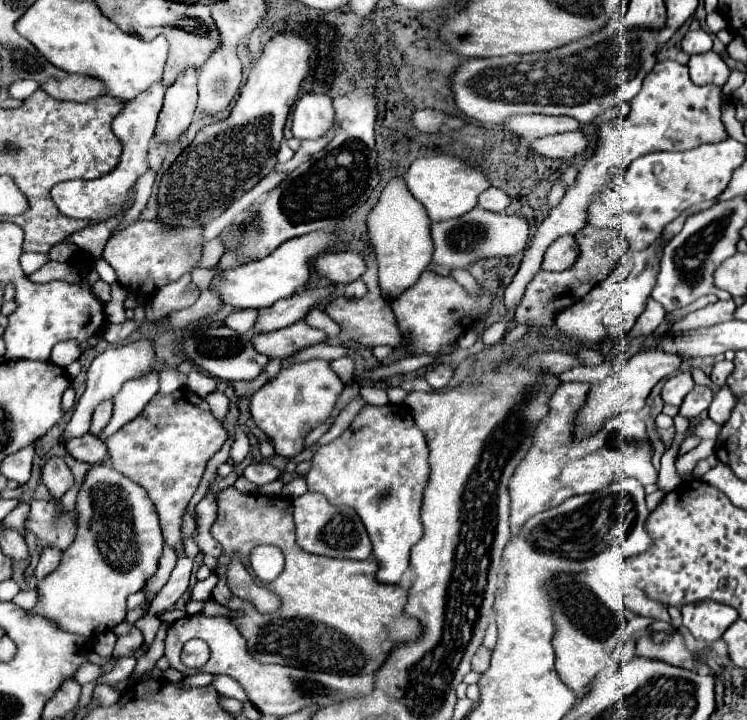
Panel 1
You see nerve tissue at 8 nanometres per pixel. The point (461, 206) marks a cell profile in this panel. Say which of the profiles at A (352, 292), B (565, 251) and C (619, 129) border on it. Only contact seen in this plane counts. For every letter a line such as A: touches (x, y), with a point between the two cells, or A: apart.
A: apart
B: apart
C: apart

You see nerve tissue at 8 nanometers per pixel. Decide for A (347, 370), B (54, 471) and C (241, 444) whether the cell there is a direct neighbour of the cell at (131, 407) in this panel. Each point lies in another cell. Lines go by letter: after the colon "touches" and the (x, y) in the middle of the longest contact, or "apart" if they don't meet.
A: apart
B: apart
C: apart

